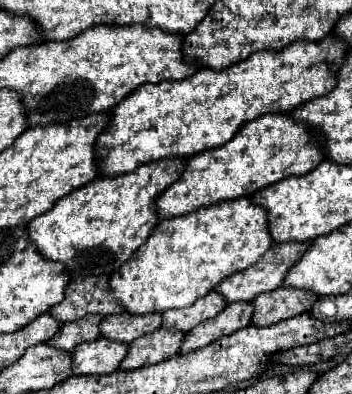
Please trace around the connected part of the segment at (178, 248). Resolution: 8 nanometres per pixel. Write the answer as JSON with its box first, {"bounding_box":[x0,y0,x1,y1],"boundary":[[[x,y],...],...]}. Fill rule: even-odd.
{"bounding_box":[109,197,273,315],"boundary":[[[247,197],[219,201],[215,205],[201,207],[195,213],[159,221],[147,243],[141,245],[139,251],[135,251],[131,259],[111,275],[109,289],[113,297],[125,307],[125,311],[133,315],[163,313],[167,309],[187,307],[199,297],[207,295],[227,275],[255,265],[257,259],[271,247],[271,243],[273,239],[267,231],[267,213],[261,207],[253,205]]]}

